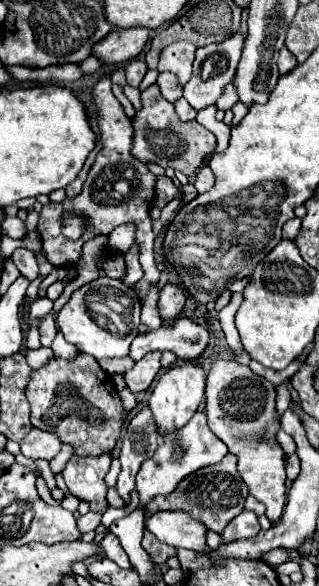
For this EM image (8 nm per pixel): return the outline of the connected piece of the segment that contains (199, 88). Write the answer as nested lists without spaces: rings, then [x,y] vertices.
[[[240,33],[232,35],[230,39],[222,41],[222,43],[210,43],[206,47],[200,47],[196,51],[196,59],[194,59],[194,71],[192,71],[192,79],[184,85],[184,99],[198,111],[204,109],[208,105],[214,105],[216,99],[220,97],[222,89],[226,83],[230,83],[236,75],[236,67],[240,61],[240,53],[242,53],[242,45],[244,39]]]

